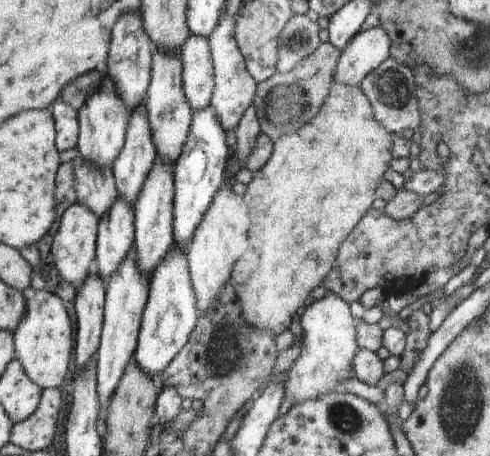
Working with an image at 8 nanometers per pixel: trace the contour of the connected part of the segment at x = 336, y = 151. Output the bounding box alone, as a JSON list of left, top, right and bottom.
[230,82,392,336]

